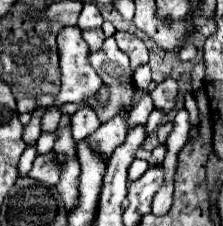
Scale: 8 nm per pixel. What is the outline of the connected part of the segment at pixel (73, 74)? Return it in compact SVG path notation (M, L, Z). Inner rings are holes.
M66 26L58 34L58 56L60 56L60 68L62 68L62 90L56 96L58 106L76 102L82 104L84 98L90 96L90 92L96 92L100 88L100 78L94 72L94 68L88 62L88 44L82 38L82 32L78 26Z

